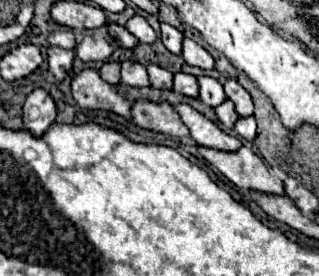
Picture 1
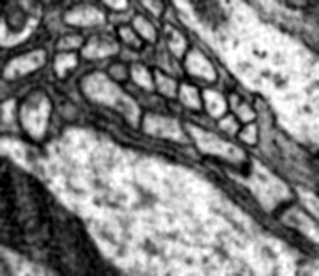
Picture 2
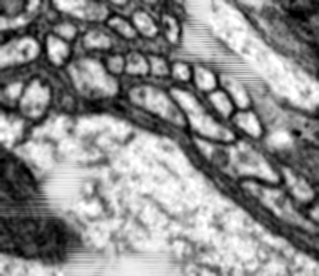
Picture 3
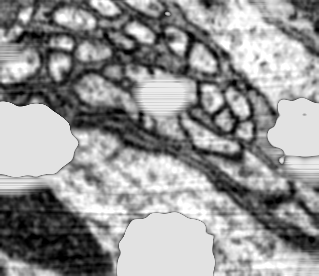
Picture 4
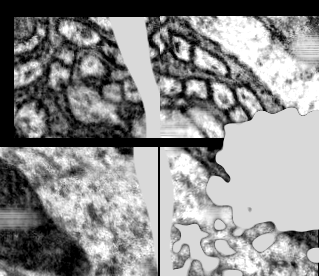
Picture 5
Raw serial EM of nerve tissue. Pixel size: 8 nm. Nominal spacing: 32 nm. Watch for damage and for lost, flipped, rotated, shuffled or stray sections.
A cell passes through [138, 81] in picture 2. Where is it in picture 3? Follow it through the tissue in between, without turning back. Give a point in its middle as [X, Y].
[137, 65]

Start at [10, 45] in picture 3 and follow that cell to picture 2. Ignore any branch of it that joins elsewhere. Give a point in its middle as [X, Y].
[19, 68]

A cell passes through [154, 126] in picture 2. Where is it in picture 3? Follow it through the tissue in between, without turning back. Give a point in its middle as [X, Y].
[156, 102]

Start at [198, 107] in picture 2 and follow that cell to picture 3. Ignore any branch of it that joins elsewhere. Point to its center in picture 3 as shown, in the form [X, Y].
[181, 72]

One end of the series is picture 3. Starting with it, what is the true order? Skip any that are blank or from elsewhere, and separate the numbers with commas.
3, 5, 1, 4, 2

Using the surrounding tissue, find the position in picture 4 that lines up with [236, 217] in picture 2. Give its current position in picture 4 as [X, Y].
[235, 218]

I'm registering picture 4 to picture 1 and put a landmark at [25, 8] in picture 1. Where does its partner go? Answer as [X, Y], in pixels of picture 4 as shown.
[26, 6]

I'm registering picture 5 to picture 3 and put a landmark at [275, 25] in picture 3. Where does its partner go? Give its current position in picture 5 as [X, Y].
[294, 31]

